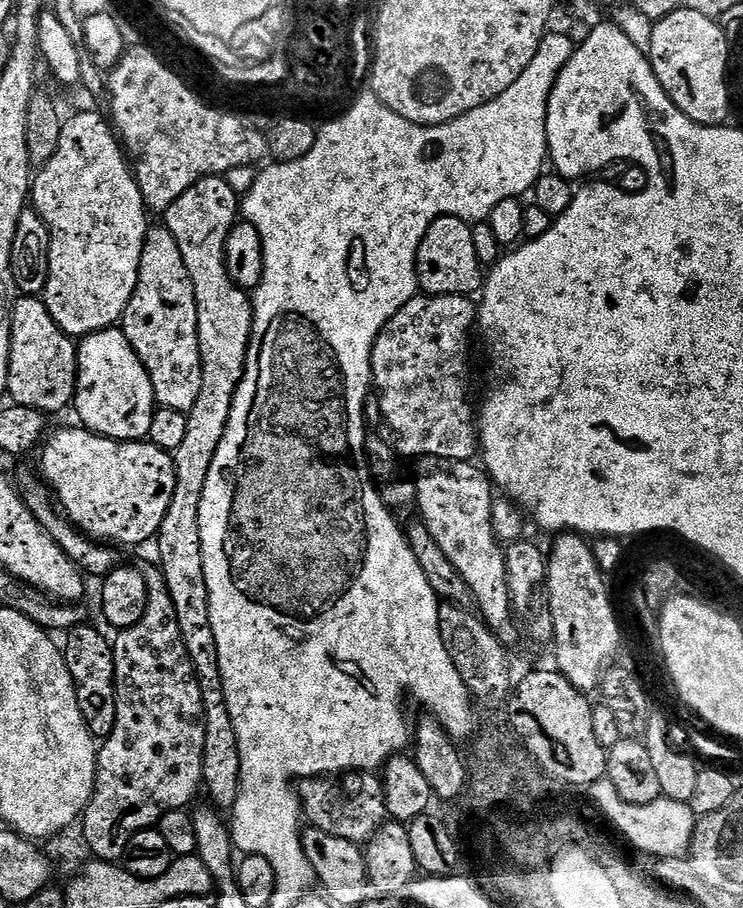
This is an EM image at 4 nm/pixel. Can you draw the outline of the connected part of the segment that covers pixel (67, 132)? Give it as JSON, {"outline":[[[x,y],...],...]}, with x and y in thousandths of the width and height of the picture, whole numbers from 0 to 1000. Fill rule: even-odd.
{"outline":[[[108,123],[104,128],[97,128],[85,133],[82,152],[78,155],[78,163],[73,172],[47,191],[43,199],[43,210],[40,213],[40,225],[47,233],[54,237],[69,260],[67,275],[65,276],[65,309],[57,323],[57,329],[62,341],[67,344],[69,350],[82,365],[96,372],[112,372],[136,366],[144,361],[160,358],[167,350],[167,343],[186,315],[186,302],[188,301],[188,290],[191,289],[191,275],[194,274],[194,263],[202,250],[202,235],[194,228],[194,219],[188,213],[188,207],[183,204],[183,195],[170,175],[168,164],[153,144],[152,138],[144,131],[140,132],[129,123]]]}

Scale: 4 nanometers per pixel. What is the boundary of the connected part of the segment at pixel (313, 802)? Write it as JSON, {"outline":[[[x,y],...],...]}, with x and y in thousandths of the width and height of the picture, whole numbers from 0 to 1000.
{"outline":[[[466,850],[444,855],[423,855],[417,859],[402,860],[401,876],[408,902],[419,911],[483,932],[494,931],[495,926],[517,911],[524,902],[517,861],[506,850]]]}

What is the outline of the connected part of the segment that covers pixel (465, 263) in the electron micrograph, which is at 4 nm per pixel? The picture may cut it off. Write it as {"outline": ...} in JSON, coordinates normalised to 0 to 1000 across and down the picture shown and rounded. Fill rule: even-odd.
{"outline":[[[591,238],[573,253],[573,262],[563,271],[560,281],[560,312],[567,323],[579,326],[639,327],[651,316],[653,292],[638,275],[637,248],[610,238]]]}

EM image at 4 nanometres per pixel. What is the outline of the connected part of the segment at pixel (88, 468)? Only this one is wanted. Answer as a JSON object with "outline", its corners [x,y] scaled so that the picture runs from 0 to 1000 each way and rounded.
{"outline":[[[112,469],[101,470],[102,471],[81,471],[71,480],[69,477],[69,479],[58,486],[57,492],[51,498],[55,520],[52,520],[52,523],[57,525],[59,532],[65,534],[74,554],[78,556],[79,563],[90,568],[92,573],[102,578],[114,590],[120,590],[122,595],[131,597],[144,597],[147,600],[157,601],[156,599],[194,599],[203,590],[206,594],[206,591],[214,587],[215,580],[218,579],[218,570],[223,570],[223,562],[229,562],[229,548],[234,548],[234,535],[237,534],[236,506],[233,506],[225,497],[201,487],[149,485],[141,480],[132,480]]]}

